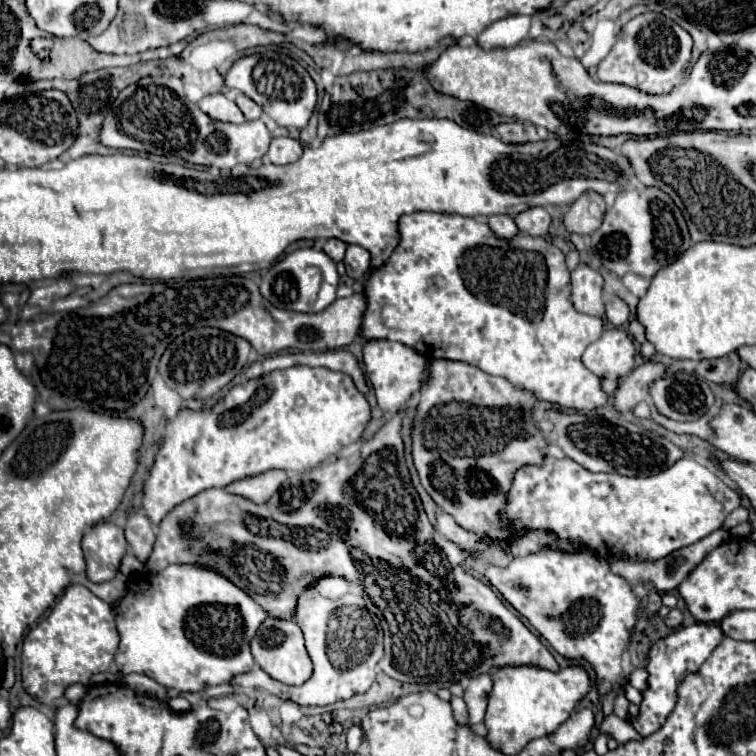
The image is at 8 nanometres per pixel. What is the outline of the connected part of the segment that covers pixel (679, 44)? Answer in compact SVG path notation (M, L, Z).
M657 12L639 14L621 28L615 46L597 66L597 78L601 82L633 86L649 94L667 94L683 82L691 60L691 46L691 34L671 18Z

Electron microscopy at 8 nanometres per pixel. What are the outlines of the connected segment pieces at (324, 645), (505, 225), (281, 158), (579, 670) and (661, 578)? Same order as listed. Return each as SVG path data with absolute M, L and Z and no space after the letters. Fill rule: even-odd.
M307 590L299 596L295 618L305 634L305 646L315 666L313 676L301 686L287 686L257 668L236 676L232 684L240 687L259 686L301 706L325 706L367 692L377 676L377 662L383 656L383 630L377 616L365 608L365 600L353 594L339 600L329 600L319 596L315 590Z
M501 214L501 216L489 216L487 224L489 224L489 228L493 228L495 236L501 236L501 238L507 238L507 240L519 234L513 218L505 216L505 214Z
M285 136L285 138L273 138L271 140L267 156L273 164L291 164L291 162L301 158L301 152L303 152L301 142L291 138L291 136Z
M579 664L561 668L559 672L549 672L537 666L501 666L495 668L491 678L493 678L493 690L489 692L489 704L485 714L487 740L491 746L495 746L505 754L517 754L527 742L555 732L571 716L571 712L579 706L579 702L591 692L589 674Z
M719 528L717 532L711 532L709 536L705 536L703 540L699 540L697 544L691 544L691 546L687 546L687 548L681 548L681 550L677 550L677 552L673 552L673 554L657 560L657 562L631 562L625 559L616 559L610 562L610 570L612 573L625 578L625 580L629 580L629 584L633 584L633 586L651 582L657 592L673 592L673 590L687 578L687 574L689 574L713 548L717 548L717 546L719 546L721 542L725 542L725 540L729 540L729 532L723 530L723 528Z

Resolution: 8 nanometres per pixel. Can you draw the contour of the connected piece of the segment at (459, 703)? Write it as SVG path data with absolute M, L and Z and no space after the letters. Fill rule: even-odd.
M451 696L451 706L453 706L453 712L457 716L459 722L467 722L467 708L465 708L465 702L463 698L457 698L457 696Z

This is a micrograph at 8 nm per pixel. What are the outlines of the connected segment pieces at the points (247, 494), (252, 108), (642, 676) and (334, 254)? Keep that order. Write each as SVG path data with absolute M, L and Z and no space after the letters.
M269 470L253 478L237 480L229 484L225 490L237 496L243 496L247 500L253 500L253 504L265 504L285 482L287 474L283 470Z
M241 94L241 96L237 96L237 106L241 108L241 112L245 114L245 120L257 120L259 116L261 116L261 108L251 100L251 98L247 98L245 94Z
M635 668L629 674L629 684L637 690L645 690L647 688L647 670L645 668Z
M335 238L327 240L325 246L323 246L323 252L325 252L333 262L341 262L343 256L345 256L345 250L347 250L347 244L341 242L341 240L335 240Z

